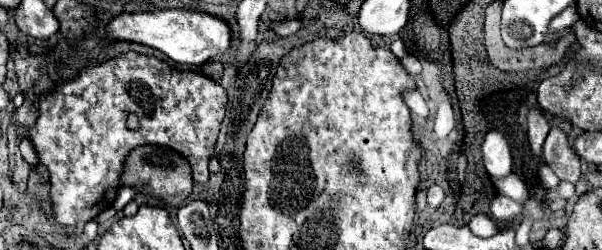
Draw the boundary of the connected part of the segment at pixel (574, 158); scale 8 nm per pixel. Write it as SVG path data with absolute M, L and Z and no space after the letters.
M551 128L543 144L543 160L557 174L559 180L577 182L581 174L579 156L571 150L567 136L559 128Z

